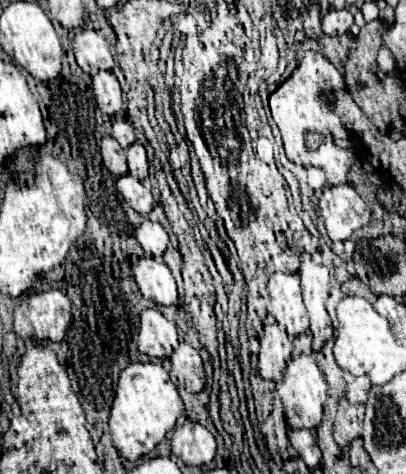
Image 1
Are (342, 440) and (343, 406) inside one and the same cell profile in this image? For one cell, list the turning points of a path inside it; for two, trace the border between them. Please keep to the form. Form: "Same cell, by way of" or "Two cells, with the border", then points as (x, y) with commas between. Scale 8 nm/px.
Same cell, by way of (343, 423)

